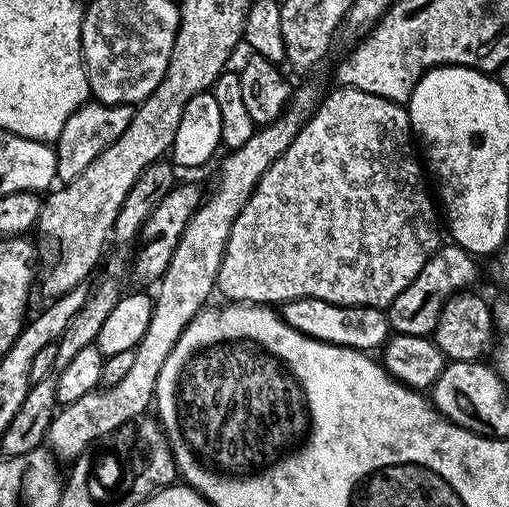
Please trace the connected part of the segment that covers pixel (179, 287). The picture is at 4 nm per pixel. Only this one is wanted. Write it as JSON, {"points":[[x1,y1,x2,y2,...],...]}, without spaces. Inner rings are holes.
{"points":[[304,84,301,88,297,87,288,107,273,124,257,127,246,146,238,146,227,153,228,157,220,164,216,189,209,196,207,193,200,209,190,218,178,246,172,252,170,266,158,281,160,289,154,292,150,326,135,347,134,366,120,381,111,383,104,390,97,388,87,392,78,398,78,402,65,405,57,411,52,425,48,427,46,441,55,455,60,454,66,460,76,459,80,452,92,448,92,442,132,421,135,416,143,417,143,412,153,407,158,370,162,370,162,362,166,362,170,350,174,350,174,342,178,342,184,327,211,301,208,299,212,292,214,296,217,291,218,270,222,266,226,242,238,214,242,214,262,174,288,149,290,142,294,142,301,126,312,117,321,99,322,91,318,85]]}

